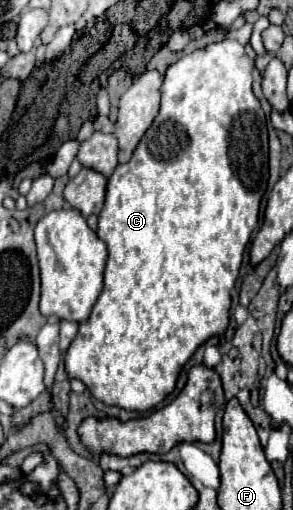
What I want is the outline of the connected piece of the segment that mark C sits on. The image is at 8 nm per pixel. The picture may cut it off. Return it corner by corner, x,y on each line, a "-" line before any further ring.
223,39
219,43
211,43
203,49
197,49
189,55
183,55
175,61
165,77
161,87
161,109
155,121
151,123
149,131
141,137
139,145
135,147
129,163
117,165
113,175
107,179
107,195
103,211
99,213
99,229
97,235
105,241
109,249
109,259
105,267
105,281
103,291
91,311
91,317
79,325
79,333
67,349
65,355
65,369
69,377
81,379
93,397
103,401
105,405
117,405
127,411
149,411
159,405
165,395
169,395
175,387
177,375
195,349
205,343
211,335
221,335
229,323
229,307
231,307
231,289
235,287
241,259
245,247
249,243
251,231
257,227
259,221
259,205
267,189
269,177
269,163
267,163
267,127
261,103
251,91
253,83
253,65
245,55
245,49
235,39

